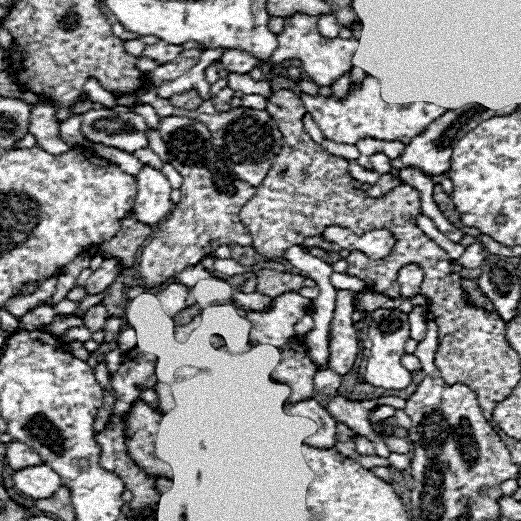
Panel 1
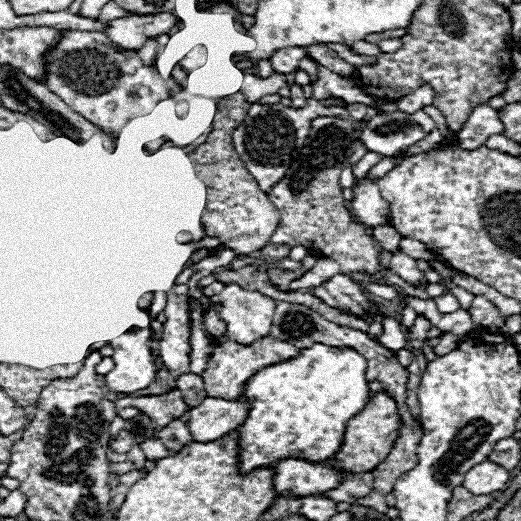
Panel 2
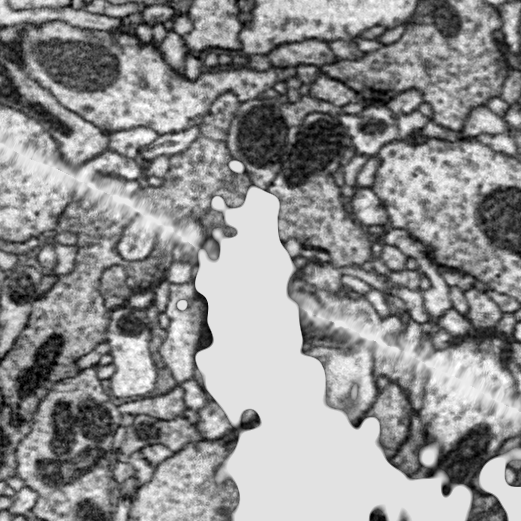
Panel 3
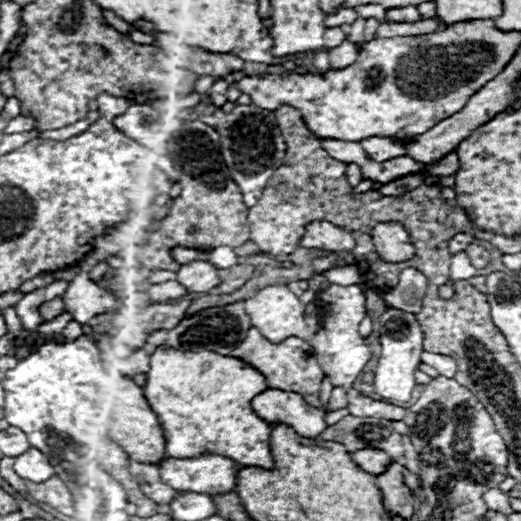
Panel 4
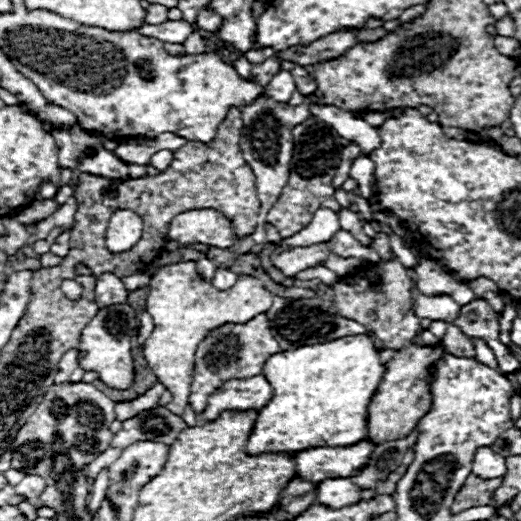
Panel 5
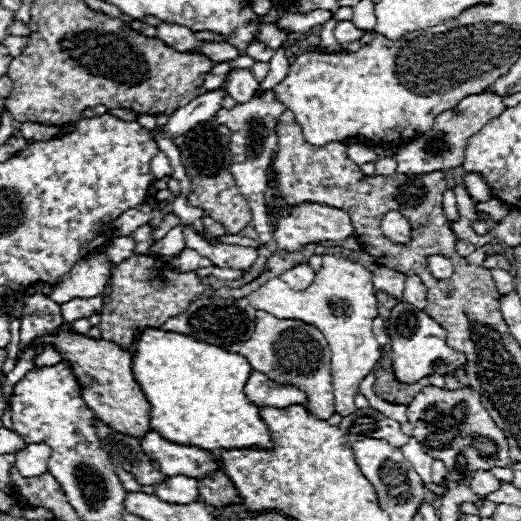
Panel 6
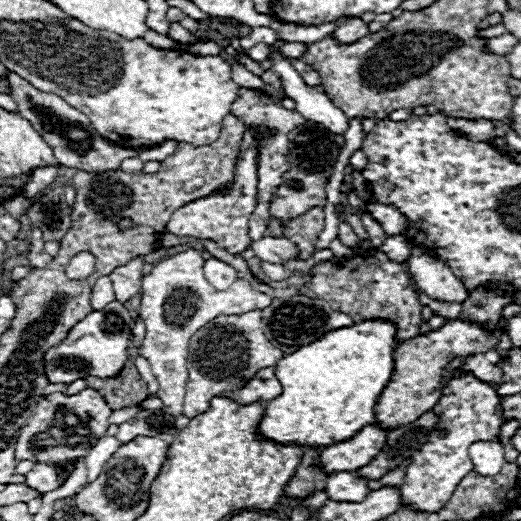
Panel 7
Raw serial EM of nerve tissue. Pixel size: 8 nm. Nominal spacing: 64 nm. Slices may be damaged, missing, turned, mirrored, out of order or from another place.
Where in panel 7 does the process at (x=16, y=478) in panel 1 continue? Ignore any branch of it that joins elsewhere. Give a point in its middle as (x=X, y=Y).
(x=486, y=456)

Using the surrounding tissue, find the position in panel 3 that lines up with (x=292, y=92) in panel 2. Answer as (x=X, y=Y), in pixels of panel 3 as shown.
(x=287, y=89)

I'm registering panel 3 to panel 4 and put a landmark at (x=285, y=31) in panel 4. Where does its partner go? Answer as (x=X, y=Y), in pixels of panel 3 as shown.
(x=229, y=22)

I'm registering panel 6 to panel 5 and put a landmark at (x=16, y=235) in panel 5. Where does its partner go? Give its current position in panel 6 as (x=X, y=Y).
(x=504, y=235)

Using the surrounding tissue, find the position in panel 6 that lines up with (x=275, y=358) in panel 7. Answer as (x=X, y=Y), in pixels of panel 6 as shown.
(x=245, y=358)

